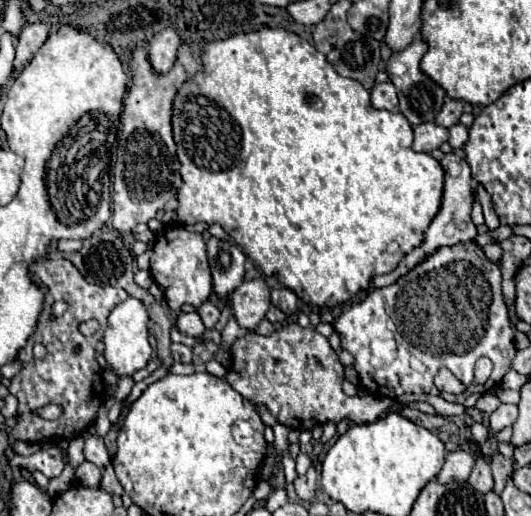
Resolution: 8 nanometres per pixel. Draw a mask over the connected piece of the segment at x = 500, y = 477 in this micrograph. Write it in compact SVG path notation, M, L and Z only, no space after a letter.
M500 453L492 457L492 475L494 475L494 483L496 483L496 485L494 485L494 493L496 493L496 495L502 493L504 485L506 485L506 479L508 479L508 475L512 473L512 463L514 463L514 461L504 459Z

